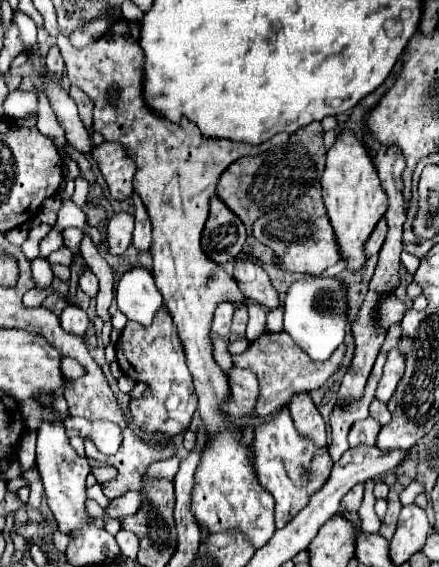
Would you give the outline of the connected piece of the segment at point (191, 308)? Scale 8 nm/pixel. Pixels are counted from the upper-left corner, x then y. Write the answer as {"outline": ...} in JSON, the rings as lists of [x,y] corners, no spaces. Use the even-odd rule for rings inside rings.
{"outline":[[[116,21],[108,33],[92,41],[88,47],[74,49],[70,41],[56,31],[54,23],[46,25],[46,29],[58,37],[58,47],[66,61],[70,83],[80,87],[94,101],[94,131],[102,133],[106,141],[122,143],[138,165],[134,191],[144,201],[152,221],[152,275],[158,291],[164,295],[166,307],[178,329],[178,337],[182,339],[186,363],[198,395],[198,411],[206,427],[206,443],[192,487],[192,515],[200,529],[206,529],[208,533],[242,533],[252,541],[254,549],[260,549],[276,531],[274,497],[262,489],[258,481],[252,453],[254,427],[234,425],[228,421],[224,405],[230,403],[230,383],[226,371],[222,371],[214,359],[210,339],[216,307],[224,301],[240,303],[244,295],[240,293],[234,277],[230,277],[216,261],[206,257],[200,239],[208,221],[210,197],[216,191],[218,177],[228,169],[228,165],[238,157],[258,155],[260,151],[287,143],[289,134],[279,133],[262,145],[250,145],[208,137],[186,117],[182,117],[180,123],[164,119],[144,101],[146,57],[140,47],[140,39],[134,35],[116,35],[114,27],[120,27],[120,21]],[[110,85],[118,85],[120,89],[116,105],[110,105],[104,99]]]}

